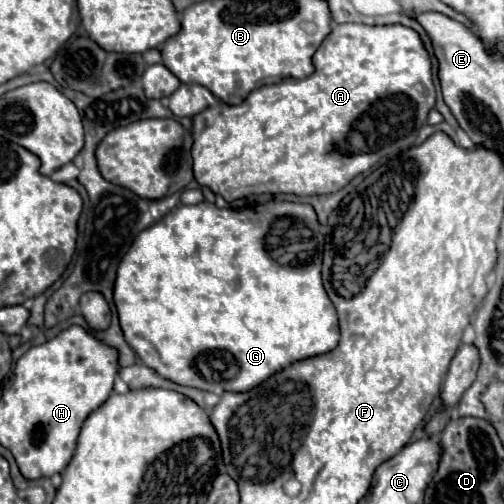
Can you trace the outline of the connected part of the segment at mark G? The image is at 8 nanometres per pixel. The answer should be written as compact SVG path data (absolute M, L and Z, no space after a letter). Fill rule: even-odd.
M272 200L266 204L256 204L238 210L216 208L216 204L212 202L200 202L192 206L180 204L172 212L168 212L160 222L142 230L118 266L118 276L114 284L114 304L120 316L124 338L148 368L152 368L162 378L168 378L176 384L192 386L214 394L252 390L252 386L258 386L260 382L264 382L264 378L270 378L272 374L280 372L284 366L290 366L292 362L304 358L326 354L328 350L336 348L336 342L340 340L338 316L322 286L322 274L320 274L322 250L324 250L324 234L320 232L320 222L310 204Z

